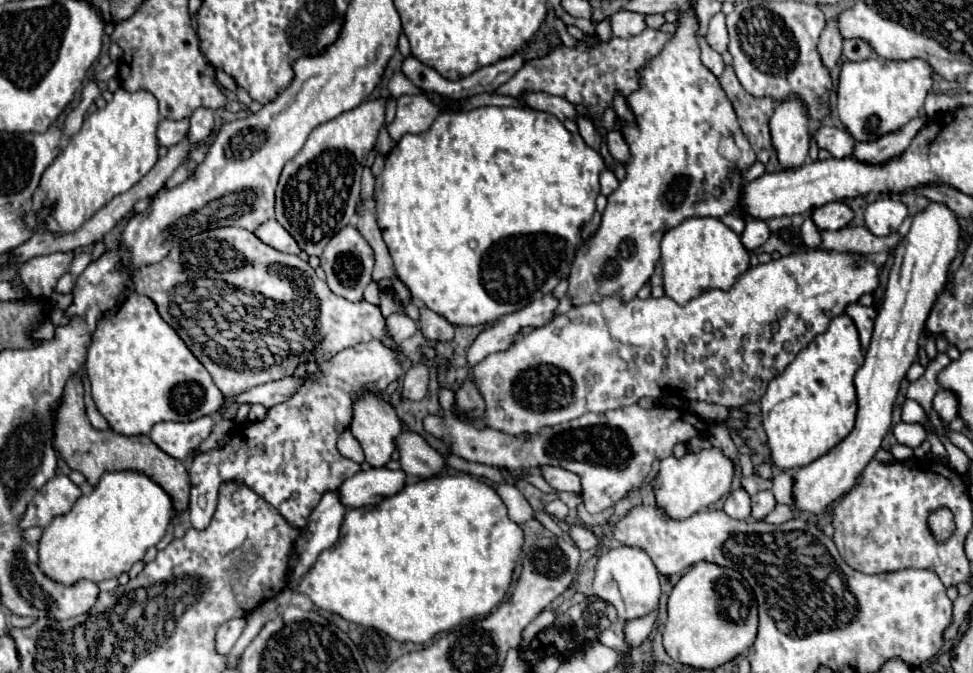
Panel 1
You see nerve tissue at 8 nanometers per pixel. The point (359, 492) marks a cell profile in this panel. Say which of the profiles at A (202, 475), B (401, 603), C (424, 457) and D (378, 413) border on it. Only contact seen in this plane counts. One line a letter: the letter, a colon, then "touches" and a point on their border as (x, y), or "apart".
A: touches (347, 479)
B: touches (382, 500)
C: touches (404, 473)
D: touches (377, 467)

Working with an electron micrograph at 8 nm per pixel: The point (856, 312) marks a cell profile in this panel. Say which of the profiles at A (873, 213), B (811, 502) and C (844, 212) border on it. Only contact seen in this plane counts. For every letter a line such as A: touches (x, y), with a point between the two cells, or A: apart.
A: apart
B: touches (873, 330)
C: apart

